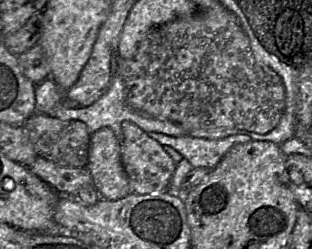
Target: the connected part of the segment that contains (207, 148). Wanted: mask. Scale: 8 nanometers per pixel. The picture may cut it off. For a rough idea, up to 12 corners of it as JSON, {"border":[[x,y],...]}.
{"border":[[148,135],[175,149],[193,168],[213,169],[235,145],[252,139],[220,140]]}

